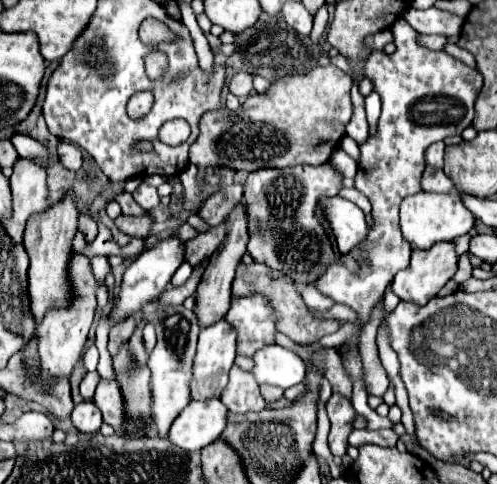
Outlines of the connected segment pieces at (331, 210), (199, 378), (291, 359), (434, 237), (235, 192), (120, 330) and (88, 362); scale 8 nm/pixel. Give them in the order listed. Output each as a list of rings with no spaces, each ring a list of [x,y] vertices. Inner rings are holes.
[[[333,196],[333,198],[323,198],[319,206],[323,208],[325,218],[331,224],[341,254],[349,254],[367,238],[369,226],[365,222],[365,214],[357,204],[341,196]]]
[[[215,322],[209,328],[203,328],[199,334],[197,354],[193,358],[193,376],[191,376],[191,400],[209,400],[219,398],[229,380],[229,370],[235,360],[235,330],[225,322]]]
[[[271,344],[261,348],[253,356],[255,368],[253,376],[259,384],[273,384],[281,388],[291,388],[305,380],[305,362],[291,350]]]
[[[453,190],[449,194],[419,192],[419,194],[413,194],[413,196],[407,196],[401,202],[401,230],[403,230],[403,238],[411,244],[411,248],[427,250],[435,242],[455,240],[455,238],[467,234],[473,228],[473,224],[475,224],[475,218],[463,206],[457,190]]]
[[[241,184],[221,188],[205,200],[201,212],[197,212],[197,214],[209,226],[219,226],[229,216],[231,208],[235,208],[241,202],[241,198],[243,198],[243,186]]]
[[[129,316],[129,318],[121,320],[121,322],[117,322],[115,326],[111,326],[111,332],[109,332],[109,352],[111,352],[113,356],[115,356],[115,352],[117,352],[117,346],[119,346],[121,342],[125,342],[125,340],[131,338],[131,334],[133,334],[133,330],[135,330],[135,324],[137,324],[135,316]]]
[[[93,344],[93,346],[89,346],[89,348],[85,350],[85,354],[83,354],[83,366],[85,366],[89,372],[93,372],[93,370],[97,368],[97,362],[99,362],[99,352],[97,352],[97,346]]]

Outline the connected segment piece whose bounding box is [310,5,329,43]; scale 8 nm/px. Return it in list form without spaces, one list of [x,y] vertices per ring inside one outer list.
[[[323,5],[316,13],[313,22],[313,28],[310,34],[311,40],[313,42],[318,42],[321,38],[322,33],[326,31],[328,26],[329,14],[326,5]]]

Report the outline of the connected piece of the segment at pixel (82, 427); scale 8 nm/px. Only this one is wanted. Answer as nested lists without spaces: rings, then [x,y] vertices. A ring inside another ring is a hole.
[[[85,400],[81,404],[77,404],[71,412],[71,420],[73,420],[73,426],[79,430],[79,432],[87,432],[87,434],[95,434],[99,432],[101,424],[103,424],[103,418],[101,418],[101,412],[99,408]]]

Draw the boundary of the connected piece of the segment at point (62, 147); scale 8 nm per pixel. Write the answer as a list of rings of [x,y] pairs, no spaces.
[[[59,142],[57,154],[59,154],[59,158],[61,158],[61,162],[63,162],[65,168],[69,168],[69,170],[79,170],[81,168],[83,154],[81,154],[81,150],[75,144],[71,144],[71,142]]]

